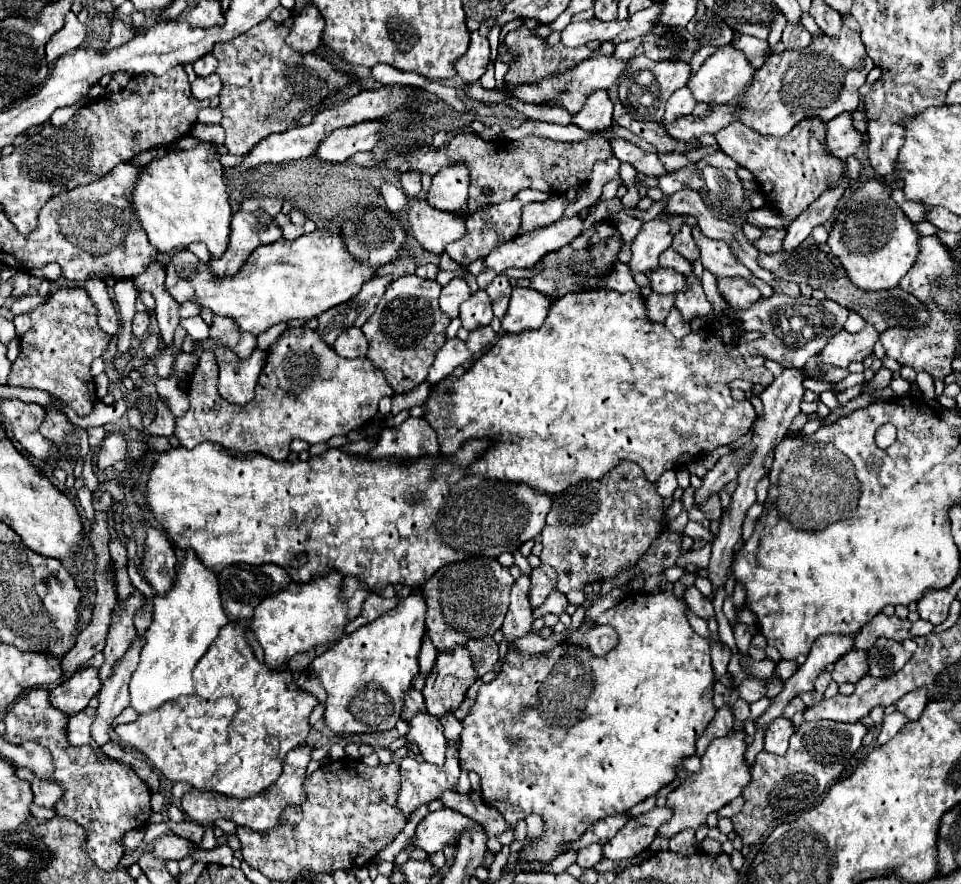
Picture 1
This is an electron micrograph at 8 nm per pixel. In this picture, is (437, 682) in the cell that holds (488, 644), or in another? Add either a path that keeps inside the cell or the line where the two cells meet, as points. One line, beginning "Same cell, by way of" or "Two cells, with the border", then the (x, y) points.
Two cells, with the border (466, 647), (468, 648), (468, 653), (470, 653), (471, 655), (471, 660), (473, 661), (473, 666), (475, 667), (475, 672), (478, 676), (478, 679)

